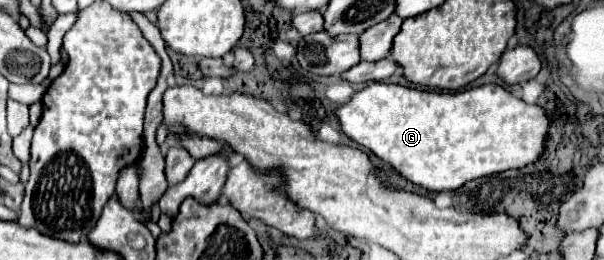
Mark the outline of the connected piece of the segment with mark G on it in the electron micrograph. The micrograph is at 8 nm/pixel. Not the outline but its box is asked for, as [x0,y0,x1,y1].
[335,83,549,193]

